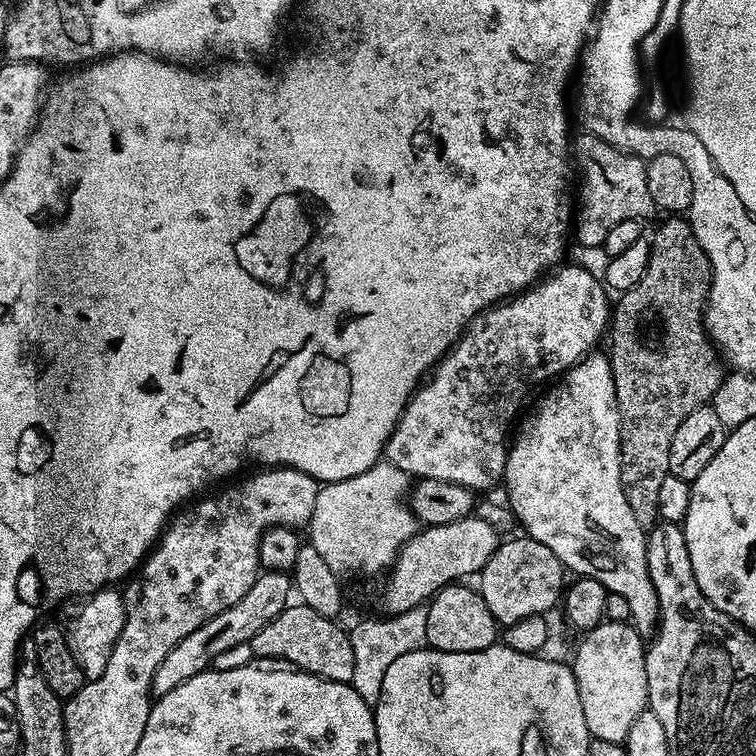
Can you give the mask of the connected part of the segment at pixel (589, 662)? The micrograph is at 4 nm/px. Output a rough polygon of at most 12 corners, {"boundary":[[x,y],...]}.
{"boundary":[[605,619],[570,660],[591,738],[648,708],[645,637]]}

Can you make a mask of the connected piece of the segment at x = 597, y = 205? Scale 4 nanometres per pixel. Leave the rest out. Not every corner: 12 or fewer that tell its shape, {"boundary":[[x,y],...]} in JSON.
{"boundary":[[589,132],[574,140],[584,205],[574,240],[599,249],[657,206],[642,157]]}

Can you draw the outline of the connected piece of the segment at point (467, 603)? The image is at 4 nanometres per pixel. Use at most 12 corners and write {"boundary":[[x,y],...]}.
{"boundary":[[457,582],[427,603],[427,645],[472,653],[500,628],[481,593]]}

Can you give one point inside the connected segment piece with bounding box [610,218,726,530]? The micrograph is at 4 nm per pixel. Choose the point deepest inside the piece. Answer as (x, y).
(665, 365)

